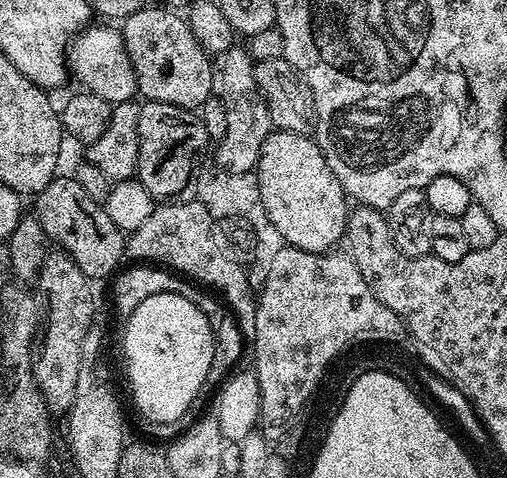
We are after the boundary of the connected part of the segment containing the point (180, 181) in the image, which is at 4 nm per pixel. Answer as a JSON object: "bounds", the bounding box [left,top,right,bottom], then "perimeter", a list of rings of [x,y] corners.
{"bounds":[137,100,209,202],"perimeter":[[[149,100],[139,104],[140,121],[137,125],[139,135],[139,164],[137,178],[149,190],[157,202],[184,202],[196,185],[197,170],[204,167],[203,155],[207,152],[209,137],[203,125],[202,115],[192,109],[173,106],[169,102]]]}

